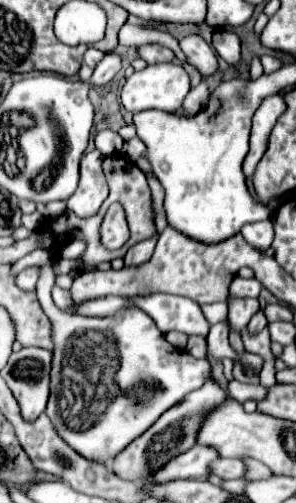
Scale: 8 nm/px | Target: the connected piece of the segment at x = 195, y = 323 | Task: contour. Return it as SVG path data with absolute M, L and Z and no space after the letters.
M152 294L144 300L132 300L138 308L142 308L162 332L178 330L188 336L208 336L210 324L204 318L200 304L188 298L172 296L172 294Z

